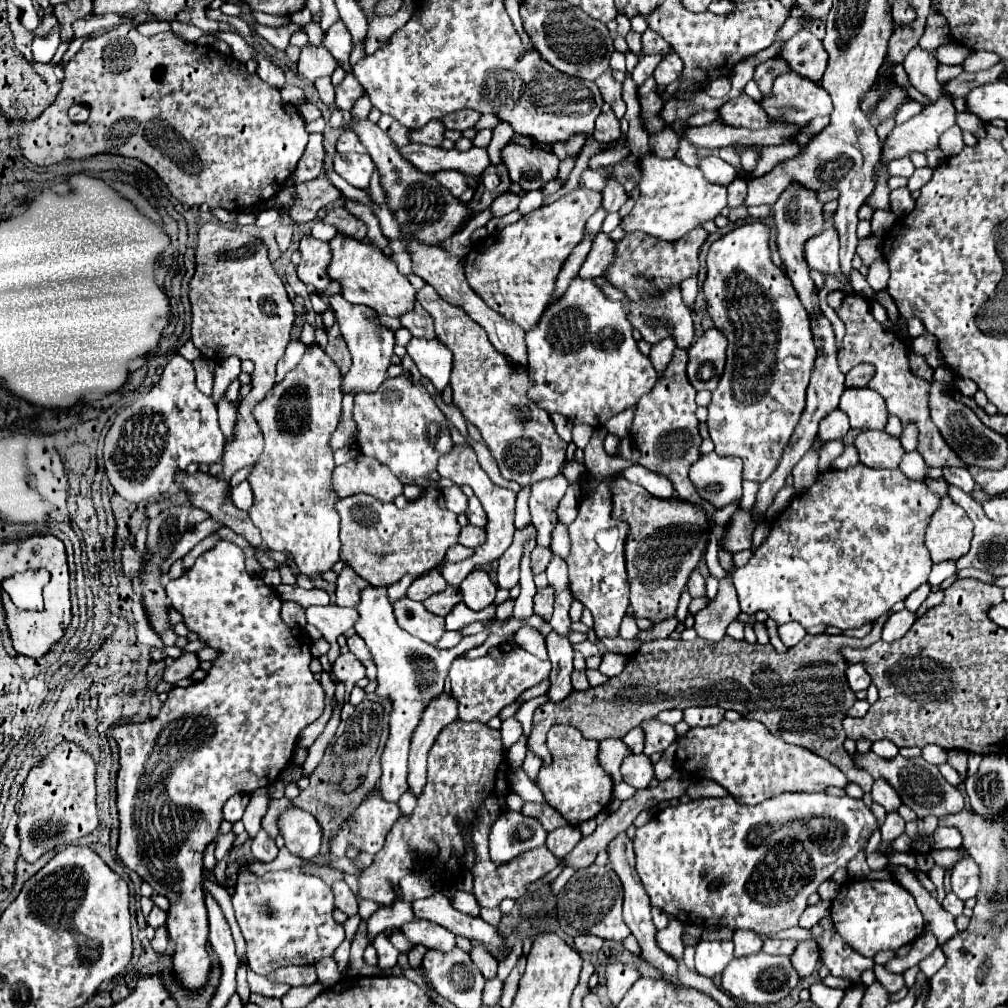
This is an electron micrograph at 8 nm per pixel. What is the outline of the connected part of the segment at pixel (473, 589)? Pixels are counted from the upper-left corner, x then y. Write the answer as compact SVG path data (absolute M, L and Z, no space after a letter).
M482 569L472 571L462 583L460 591L464 595L464 605L472 611L482 611L488 607L496 597L496 585L490 581L488 573Z

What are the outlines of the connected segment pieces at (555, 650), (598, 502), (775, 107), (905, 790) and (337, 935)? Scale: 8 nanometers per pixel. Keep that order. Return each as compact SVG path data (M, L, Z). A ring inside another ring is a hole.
M550 633L546 637L546 649L548 649L548 657L552 663L552 671L550 671L550 691L548 697L550 701L562 701L570 695L572 691L572 683L570 683L570 675L574 671L572 667L572 643L568 641L566 635L558 635L558 633Z
M612 477L598 483L594 491L588 491L578 507L576 521L568 527L570 553L566 557L570 589L576 601L592 611L596 637L616 637L622 617L628 609L628 579L624 567L624 541L626 525L618 523L610 515L610 483Z
M786 71L774 79L772 91L762 97L762 109L768 113L770 121L778 115L786 115L784 123L810 123L814 117L830 115L832 101L826 89L798 75L796 71Z
M870 751L864 755L854 753L854 765L858 769L868 771L874 779L886 779L888 783L892 783L892 787L898 791L902 803L906 803L918 815L918 819L928 817L928 815L942 817L948 813L960 813L964 809L964 797L962 797L960 789L946 783L946 779L942 779L938 767L926 763L922 757L906 759L902 755L896 755L894 759L882 759Z
M244 863L232 905L246 941L250 969L258 975L268 975L286 965L314 965L322 957L332 957L332 951L344 941L344 927L332 917L332 889L320 877L296 869L254 875L248 871L248 863Z

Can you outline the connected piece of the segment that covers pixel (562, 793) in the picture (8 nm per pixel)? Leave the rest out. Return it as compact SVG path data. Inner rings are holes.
M554 725L548 731L546 745L550 749L552 763L540 767L538 781L536 781L536 785L540 787L544 799L570 825L580 825L580 823L584 823L588 819L594 819L614 799L614 793L612 793L614 791L614 781L602 769L602 765L598 763L600 743L584 739L582 733L578 733L578 729L574 729L574 727Z

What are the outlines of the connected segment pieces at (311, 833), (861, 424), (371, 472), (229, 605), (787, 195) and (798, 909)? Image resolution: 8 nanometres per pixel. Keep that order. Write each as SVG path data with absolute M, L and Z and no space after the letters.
M288 807L278 817L278 829L290 853L302 859L312 859L318 855L320 841L322 841L322 829L310 813L298 807Z
M866 387L844 391L838 409L842 409L850 417L850 425L854 429L884 431L888 421L888 411L882 403L882 397Z
M364 455L334 469L334 489L340 497L368 493L380 501L394 501L402 495L402 483L392 477L390 469Z
M220 541L214 549L202 553L194 567L190 571L186 571L180 579L176 581L168 581L166 583L166 595L170 599L170 605L182 615L182 623L198 635L200 641L204 641L208 647L216 649L220 655L212 661L212 669L208 671L208 675L198 681L192 683L188 687L176 687L168 693L168 699L164 701L160 713L144 723L128 723L128 725L120 725L112 729L112 737L118 743L118 751L120 751L120 769L116 775L116 805L118 805L118 819L120 819L120 839L118 839L118 857L122 859L122 863L136 871L146 883L152 885L154 893L164 895L170 901L170 909L168 909L168 919L166 919L166 931L168 937L174 941L174 955L172 955L172 975L190 991L190 993L198 993L210 975L212 963L208 957L208 915L206 915L206 905L204 905L204 891L202 891L202 855L204 849L210 841L216 839L218 835L218 827L222 823L222 807L224 803L238 793L252 793L260 787L268 787L272 785L280 773L290 765L292 761L292 753L296 747L296 737L298 733L308 727L310 723L314 723L322 711L324 711L324 691L318 683L318 679L312 675L310 671L310 637L304 629L298 627L288 627L282 617L280 617L280 607L282 607L282 599L278 597L274 587L268 587L260 575L250 575L244 567L244 551L232 543L232 541Z
M788 185L782 195L776 199L776 203L772 205L772 217L776 223L776 245L778 245L778 253L782 257L782 261L786 263L788 271L790 271L790 281L802 301L802 305L806 307L808 313L818 311L818 291L816 285L810 277L810 271L802 259L802 245L806 243L806 239L810 239L812 235L818 235L822 231L822 203L816 199L816 191L806 189L802 185Z
M786 793L760 805L742 805L730 795L722 799L698 799L666 807L644 827L638 827L634 839L636 871L652 907L674 915L684 925L722 925L772 935L798 925L806 899L838 867L846 867L876 829L876 817L862 799L832 797L828 793Z

